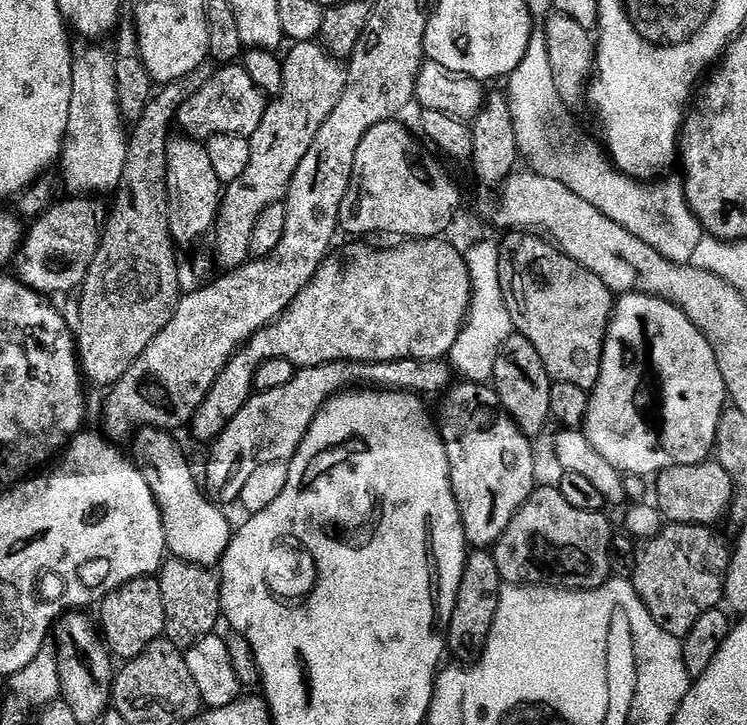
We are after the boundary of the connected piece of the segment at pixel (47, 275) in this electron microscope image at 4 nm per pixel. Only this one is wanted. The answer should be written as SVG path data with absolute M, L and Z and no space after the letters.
M84 196L81 200L64 200L54 203L48 211L39 217L27 229L26 235L20 245L19 252L14 257L14 275L21 284L27 288L33 288L45 298L56 298L59 292L74 293L81 287L90 270L91 263L94 262L95 255L98 254L99 246L103 242L104 230L110 217L110 208L100 200L91 200Z

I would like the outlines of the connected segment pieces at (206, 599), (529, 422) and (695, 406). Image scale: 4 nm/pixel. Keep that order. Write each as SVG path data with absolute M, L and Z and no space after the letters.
M169 559L161 567L158 579L166 602L167 639L172 640L182 650L196 644L204 636L217 631L216 623L221 623L220 578L215 571L203 564L187 564L185 560Z
M520 334L515 337L507 345L506 355L501 359L499 367L496 368L494 377L494 387L500 393L500 401L502 406L514 418L514 422L524 433L530 438L537 438L548 428L548 423L553 423L554 413L552 411L552 398L554 395L554 381L549 374L544 362L542 354L538 352L534 346L534 342L528 340L528 337Z
M630 292L621 295L614 304L614 315L608 326L606 341L609 349L616 348L616 353L609 355L604 362L604 370L600 374L600 382L594 392L594 420L596 425L590 431L590 439L602 455L619 468L621 473L640 475L645 478L655 477L657 474L681 464L702 464L713 459L712 451L716 448L716 439L720 436L720 423L724 420L724 407L730 404L730 380L722 367L722 360L716 357L716 348L708 341L705 329L680 304L665 299L662 296L650 296L646 292Z

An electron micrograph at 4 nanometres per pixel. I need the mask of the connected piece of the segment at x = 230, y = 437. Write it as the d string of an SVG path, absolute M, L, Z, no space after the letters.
M406 358L405 360L395 360L394 362L362 362L361 360L339 360L338 362L330 362L329 364L319 364L313 368L302 368L297 371L295 376L290 378L290 382L286 382L286 386L278 386L278 390L266 390L265 392L256 392L246 402L246 406L242 406L242 410L238 410L238 414L234 414L234 418L229 422L225 428L220 431L219 436L216 437L214 443L211 445L212 454L208 460L208 484L206 480L206 492L211 499L219 502L221 505L229 506L235 505L242 494L242 486L246 486L246 482L250 479L250 474L255 474L260 466L267 464L282 464L291 461L295 456L296 451L299 450L300 444L306 438L306 434L310 430L310 426L315 422L316 417L324 409L333 397L347 393L349 390L387 390L390 392L410 392L421 398L429 398L435 392L443 393L449 387L450 379L448 380L448 372L450 368L444 360L415 360L414 358Z

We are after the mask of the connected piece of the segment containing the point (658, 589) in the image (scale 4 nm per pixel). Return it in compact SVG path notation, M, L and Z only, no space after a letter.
M665 523L652 539L645 539L644 549L636 556L636 573L630 576L636 592L644 600L645 606L652 611L652 617L677 638L688 635L704 614L717 607L722 600L722 588L716 585L716 572L708 565L708 555L715 550L716 544L711 540L713 529L702 524Z

